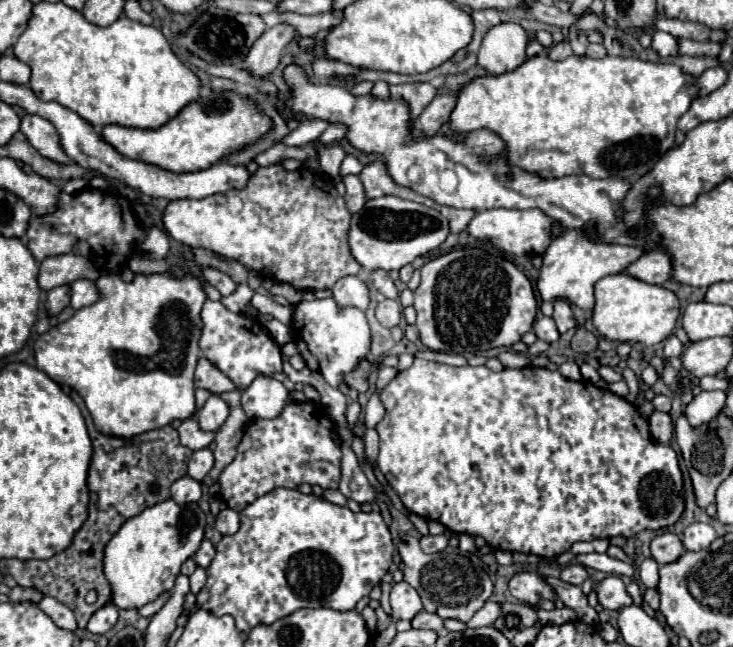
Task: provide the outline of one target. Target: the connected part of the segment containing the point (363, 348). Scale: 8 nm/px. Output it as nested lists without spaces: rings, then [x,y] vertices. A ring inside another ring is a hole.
[[[333,298],[301,300],[293,310],[291,338],[307,368],[319,372],[331,386],[345,384],[345,376],[355,372],[357,364],[371,352],[371,330],[365,312],[359,308],[341,308]]]

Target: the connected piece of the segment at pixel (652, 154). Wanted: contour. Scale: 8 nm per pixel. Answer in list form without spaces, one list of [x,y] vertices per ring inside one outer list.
[[[539,54],[533,56],[529,60],[525,60],[517,70],[513,72],[505,72],[501,76],[487,76],[487,78],[477,78],[471,84],[463,86],[459,90],[459,100],[455,110],[451,112],[451,128],[457,134],[465,134],[465,132],[473,132],[479,128],[487,128],[495,134],[499,134],[505,144],[507,144],[507,160],[515,166],[521,166],[527,172],[535,172],[541,174],[543,178],[557,178],[557,176],[567,176],[567,174],[587,174],[591,178],[623,178],[623,180],[637,180],[641,176],[645,176],[645,172],[651,172],[653,166],[657,164],[657,160],[661,160],[661,156],[675,144],[675,132],[677,132],[677,122],[679,118],[689,110],[691,102],[699,98],[699,84],[697,84],[697,76],[689,76],[687,72],[683,72],[681,68],[677,68],[675,64],[667,62],[645,62],[639,58],[613,58],[613,56],[605,56],[605,58],[589,58],[589,56],[569,56],[567,60],[561,62],[553,62],[549,60],[547,54]]]

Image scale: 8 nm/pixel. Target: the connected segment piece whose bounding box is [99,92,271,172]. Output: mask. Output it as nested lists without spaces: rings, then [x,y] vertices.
[[[211,92],[201,100],[185,106],[171,122],[157,130],[139,130],[125,126],[105,126],[99,134],[121,156],[157,164],[171,172],[197,172],[219,162],[225,154],[253,144],[271,128],[271,120],[257,112],[257,108],[237,92]]]

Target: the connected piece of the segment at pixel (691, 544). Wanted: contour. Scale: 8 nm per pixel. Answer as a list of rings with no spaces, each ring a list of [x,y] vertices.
[[[695,522],[695,524],[689,524],[681,536],[683,540],[683,546],[687,550],[703,550],[707,548],[713,540],[717,538],[717,532],[711,524],[703,524],[703,522]]]

